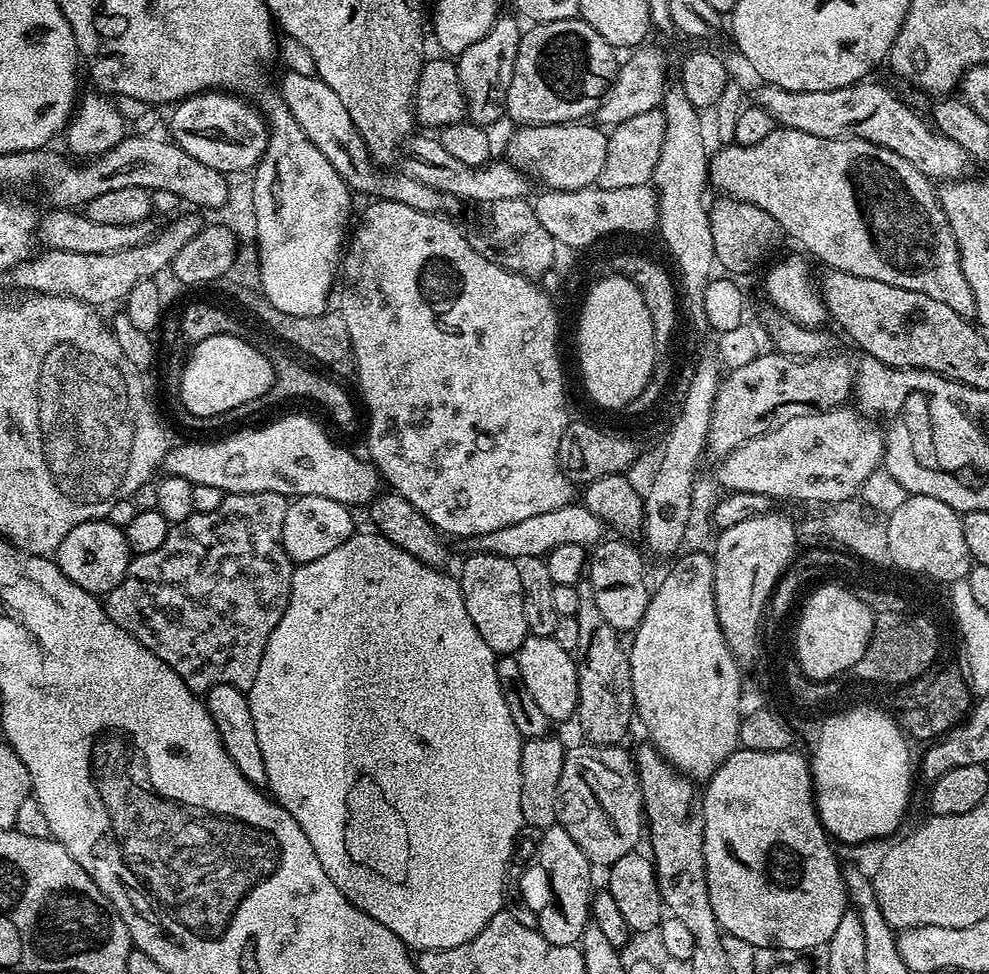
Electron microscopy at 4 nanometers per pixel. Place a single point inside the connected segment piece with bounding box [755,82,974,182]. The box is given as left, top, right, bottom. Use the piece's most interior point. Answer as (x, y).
(862, 111)

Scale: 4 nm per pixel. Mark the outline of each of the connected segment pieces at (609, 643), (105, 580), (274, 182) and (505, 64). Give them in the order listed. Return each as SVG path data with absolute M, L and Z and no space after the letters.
M585 578L575 584L578 590L578 646L574 653L578 670L578 706L575 719L580 720L583 739L602 748L611 748L625 743L628 727L634 724L636 703L634 682L630 670L629 649L620 645L621 633L616 631L606 617L600 613L598 602L594 602L594 586Z
M107 518L82 522L62 538L62 542L54 553L56 565L62 570L70 582L82 586L82 590L91 592L93 596L103 597L122 578L128 569L130 553L128 543L124 537L124 529L114 526Z
M272 90L272 92L264 92L258 99L258 106L262 111L265 118L265 123L268 126L269 137L267 140L267 148L264 151L259 163L253 169L254 182L253 182L253 206L256 214L256 230L255 243L258 244L258 270L260 272L260 284L258 283L261 295L264 295L268 300L268 304L274 306L275 309L280 310L284 314L294 314L296 317L316 317L321 313L327 311L328 298L332 290L334 278L338 276L340 263L342 260L342 249L346 240L348 229L348 220L350 218L350 210L352 208L352 192L343 178L330 165L330 162L323 157L322 152L318 150L310 138L303 134L302 128L295 121L294 116L290 114L290 110L284 104L284 99L280 97L279 91Z
M501 14L494 22L486 38L478 38L455 61L462 82L464 97L468 103L466 116L473 124L493 126L506 112L506 94L510 90L510 78L514 74L514 58L518 58L518 42L522 35L521 21L512 14Z

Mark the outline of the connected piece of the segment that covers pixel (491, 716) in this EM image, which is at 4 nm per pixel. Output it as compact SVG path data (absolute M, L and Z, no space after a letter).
M367 530L357 531L342 546L334 546L330 554L322 558L314 558L314 562L295 565L292 569L292 589L286 610L274 626L274 634L270 634L270 642L266 642L266 650L262 654L262 662L258 666L258 678L246 689L248 701L250 702L250 715L254 718L254 734L258 734L258 746L262 750L262 759L266 761L266 785L276 803L282 805L289 814L302 826L302 834L310 838L310 846L314 846L314 854L318 854L318 862L326 870L330 882L342 890L358 910L370 914L374 922L382 922L386 930L394 930L398 938L408 949L415 950L417 953L429 952L430 950L446 950L454 946L462 946L462 942L470 942L474 934L478 934L505 907L506 897L504 895L504 877L508 874L508 866L513 863L514 856L512 851L516 848L516 835L519 834L520 828L525 827L522 818L522 782L520 781L520 746L522 737L518 726L514 726L514 718L510 718L510 706L506 706L506 698L502 698L502 686L498 686L498 670L496 653L486 646L482 634L478 634L478 626L466 614L466 602L462 598L459 579L455 575L447 576L447 571L437 570L425 564L419 555L411 556L407 547L390 542L385 536L377 534L375 531Z

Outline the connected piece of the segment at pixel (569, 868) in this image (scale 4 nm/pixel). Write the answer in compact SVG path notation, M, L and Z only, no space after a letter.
M566 834L572 848L566 848L560 842L546 842L546 837L541 835L538 840L540 851L540 868L548 875L548 884L552 887L552 896L556 900L548 900L538 908L538 931L546 942L554 942L558 946L567 944L579 945L584 935L584 929L590 923L590 901L594 895L592 888L593 865L588 863L586 854L578 850L578 842Z

